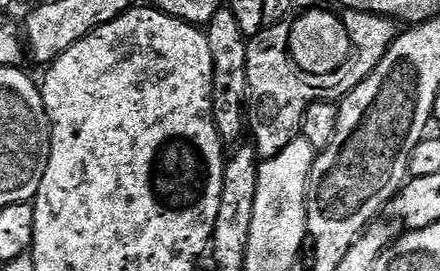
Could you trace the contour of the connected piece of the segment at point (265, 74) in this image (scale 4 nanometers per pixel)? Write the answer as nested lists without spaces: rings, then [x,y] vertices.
[[[385,19],[376,31],[376,39],[372,35],[359,36],[354,50],[350,51],[352,77],[348,79],[306,79],[296,77],[287,70],[285,56],[285,29],[278,23],[267,26],[257,36],[249,40],[247,49],[247,102],[246,123],[254,137],[253,146],[261,160],[272,159],[297,136],[303,126],[305,109],[312,103],[339,102],[349,95],[356,86],[366,78],[382,61],[389,43],[396,40],[398,24],[395,19]]]

